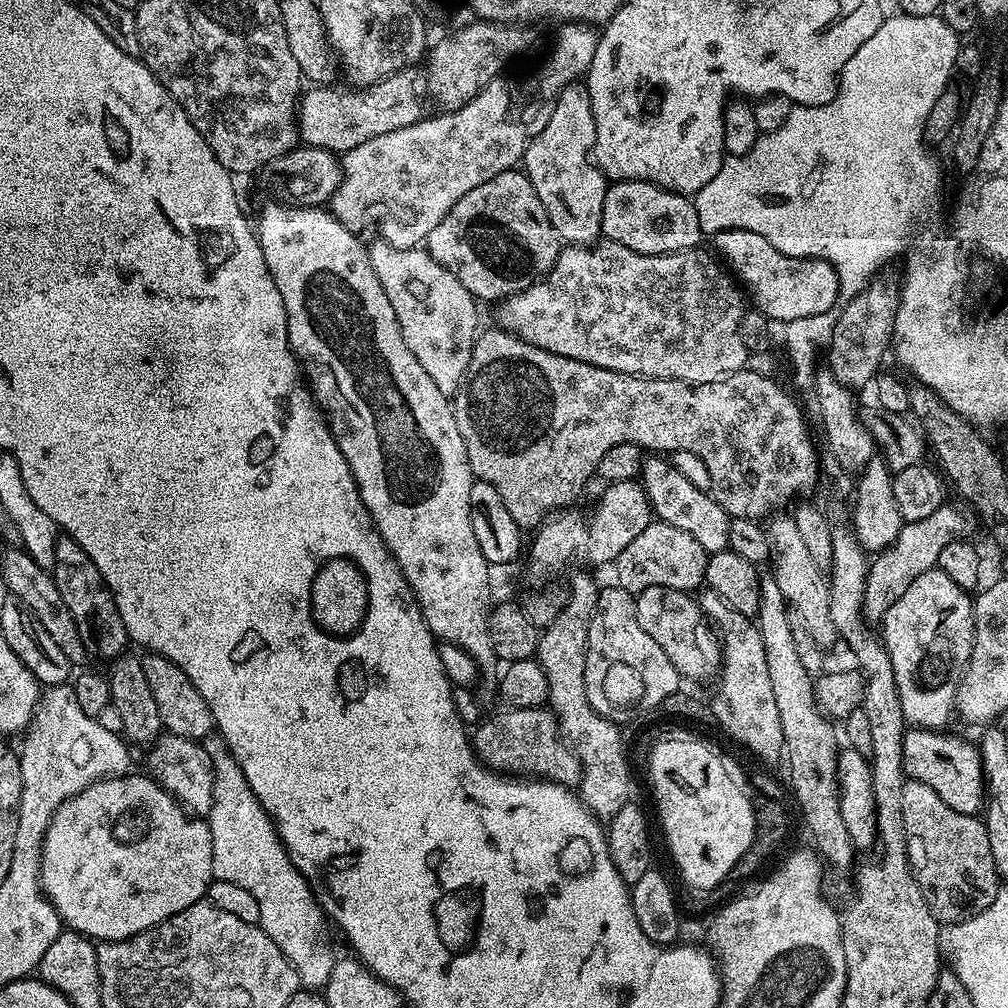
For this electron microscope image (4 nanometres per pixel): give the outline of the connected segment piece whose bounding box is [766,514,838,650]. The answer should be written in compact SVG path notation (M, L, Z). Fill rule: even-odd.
M776 514L767 521L766 533L771 544L770 574L778 582L778 590L782 590L784 602L793 613L800 612L803 631L818 647L825 650L831 649L832 643L837 643L838 637L834 618L830 618L830 596L828 594L828 581L825 569L810 558L802 537L798 534L798 526L794 526L791 515ZM769 523L769 524L768 524Z

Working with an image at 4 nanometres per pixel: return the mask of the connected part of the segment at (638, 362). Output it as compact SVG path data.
M604 238L591 246L561 247L554 266L547 276L539 279L526 290L516 292L513 296L505 296L495 305L496 320L501 329L519 336L527 344L538 346L547 352L553 352L566 358L574 358L578 362L593 364L606 370L614 370L631 376L649 376L651 380L681 380L687 384L705 384L722 380L724 377L741 371L750 359L746 346L742 346L742 338L738 335L738 322L746 310L746 304L740 301L742 292L734 283L733 277L722 267L721 261L711 251L703 252L703 247L687 248L681 252L667 252L657 256L638 254L618 242Z

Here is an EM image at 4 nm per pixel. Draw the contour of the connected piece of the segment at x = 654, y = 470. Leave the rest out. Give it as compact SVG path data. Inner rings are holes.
M660 454L643 461L640 466L639 483L644 485L644 494L652 507L657 521L678 526L678 530L686 530L698 546L706 553L723 552L728 548L728 523L729 514L722 510L722 506L705 489L692 485L683 474L674 470L671 459Z

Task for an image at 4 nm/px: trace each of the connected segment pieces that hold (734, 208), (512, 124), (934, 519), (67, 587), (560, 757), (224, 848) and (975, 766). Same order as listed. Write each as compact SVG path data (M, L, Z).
M936 14L930 16L895 15L885 15L878 30L874 30L874 34L870 38L866 38L866 42L862 42L862 46L858 46L854 58L850 58L850 62L846 62L846 66L840 71L836 97L833 100L813 108L793 107L786 122L782 122L782 126L778 126L778 130L766 132L757 137L752 149L744 156L728 156L725 159L718 174L714 174L714 178L710 178L710 182L706 182L706 186L702 186L702 190L698 190L694 194L701 233L715 234L727 228L754 230L754 234L762 234L762 238L766 238L766 242L770 242L770 246L774 246L774 250L778 250L782 254L825 260L827 264L834 266L834 270L838 274L841 293L848 298L862 291L864 285L879 273L876 271L884 263L896 255L900 256L907 249L910 242L910 229L914 224L912 211L928 204L928 199L935 192L934 185L936 185L938 172L942 168L941 162L936 161L927 152L929 149L926 147L924 138L924 123L930 114L932 101L946 90L949 85L947 84L948 75L953 75L954 47L952 48L952 43L958 40L958 33L950 30L950 26L946 26L946 22Z
M506 76L496 77L492 79L486 87L481 88L480 92L474 99L471 99L470 102L464 104L460 108L440 112L438 113L440 115L432 118L429 118L429 116L423 117L410 126L366 140L366 142L356 146L356 148L343 153L340 160L341 180L339 188L337 188L332 199L330 199L328 203L332 215L342 222L347 229L357 234L364 233L363 231L368 228L376 228L378 230L377 235L387 241L392 248L410 249L419 247L422 243L427 241L434 226L436 226L438 222L446 216L451 206L454 206L454 203L458 202L458 199L462 198L463 194L468 193L470 190L474 189L475 186L480 186L482 182L486 182L490 178L497 176L499 173L515 169L521 163L530 139L530 134L529 132L526 132L526 128L522 122L522 110L524 108L524 104L530 98L531 90L532 88L528 84L524 84L516 80L508 80L506 79Z
M945 502L927 518L921 518L918 522L905 523L902 526L898 538L894 538L892 545L879 553L868 565L868 576L864 579L864 597L862 598L865 620L883 621L886 610L890 610L890 606L894 606L894 602L902 594L906 594L906 586L910 586L910 582L914 582L918 574L926 574L931 568L936 567L938 554L942 554L946 542L959 540L969 535L969 513L965 512L960 508L955 508L952 502Z
M61 535L56 542L50 571L58 586L58 594L62 594L62 602L66 602L66 610L70 610L78 626L84 649L93 657L101 656L105 662L125 655L127 648L124 647L130 644L128 631L122 622L122 614L118 614L111 590L106 586L102 574L98 574L98 566L90 562L90 554L86 554L86 550L82 550L82 546L78 546L78 542L71 536Z
M505 707L503 711L489 720L481 719L471 733L472 748L480 761L497 772L516 778L552 780L575 789L584 776L582 762L576 756L575 747L562 735L555 712L547 707Z
M213 734L203 741L214 770L214 803L207 814L212 839L212 875L250 890L258 901L260 929L286 954L300 979L301 989L322 990L337 957L324 948L326 917L308 879L290 862L288 851L276 833L276 824L258 802L228 745Z
M909 727L904 734L902 762L905 777L922 782L958 814L975 816L986 803L984 791L984 771L980 749L975 743L963 740L960 736L947 736L944 730L925 730Z

